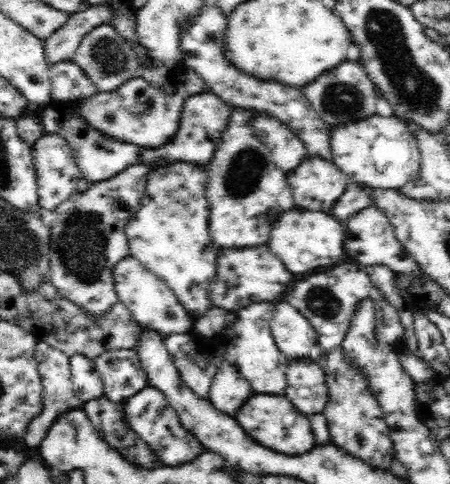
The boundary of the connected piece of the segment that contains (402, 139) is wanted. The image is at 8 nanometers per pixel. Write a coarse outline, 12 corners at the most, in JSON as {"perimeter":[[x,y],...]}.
{"perimeter":[[371,115],[330,129],[333,164],[369,189],[421,175],[406,123]]}

